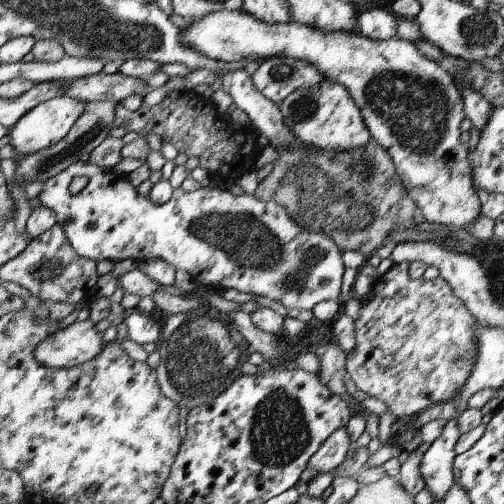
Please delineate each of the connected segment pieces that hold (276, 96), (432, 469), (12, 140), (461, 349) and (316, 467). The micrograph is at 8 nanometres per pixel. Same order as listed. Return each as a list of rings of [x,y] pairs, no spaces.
[[[269,58],[261,62],[251,76],[257,92],[277,106],[295,90],[315,88],[321,80],[323,78],[313,64],[295,58]]]
[[[457,418],[443,424],[443,432],[439,438],[427,448],[421,458],[419,474],[425,482],[425,490],[433,496],[433,500],[443,502],[449,488],[455,484],[453,480],[453,460],[455,452],[453,446],[461,432],[457,430]]]
[[[57,96],[51,98],[43,104],[37,104],[35,108],[31,108],[29,112],[25,112],[9,130],[9,146],[13,148],[15,156],[25,158],[25,156],[33,156],[41,150],[47,150],[49,146],[55,146],[59,140],[63,140],[69,132],[69,128],[75,124],[75,120],[83,114],[85,104],[79,100],[73,100],[69,96]]]
[[[409,262],[395,264],[389,272],[377,276],[375,282],[369,282],[371,298],[359,308],[353,322],[355,346],[345,358],[345,370],[357,390],[365,392],[373,400],[385,402],[397,420],[413,418],[435,404],[451,402],[467,384],[467,378],[477,362],[477,322],[473,314],[467,306],[463,306],[443,278],[437,276],[429,282],[425,278],[411,280],[407,268]]]
[[[339,428],[337,432],[333,432],[319,446],[319,450],[309,458],[309,464],[301,472],[299,482],[309,484],[317,474],[331,474],[343,462],[345,452],[347,452],[349,446],[353,446],[353,444],[351,444],[351,438],[347,436],[345,428]]]

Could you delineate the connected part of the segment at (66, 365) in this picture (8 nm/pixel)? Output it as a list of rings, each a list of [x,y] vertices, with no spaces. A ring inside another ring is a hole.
[[[87,318],[85,322],[73,322],[67,328],[53,332],[47,340],[37,344],[33,360],[37,360],[39,366],[53,370],[69,370],[89,362],[101,354],[101,348],[105,346],[101,342],[103,334],[95,332],[93,326],[95,324]]]

